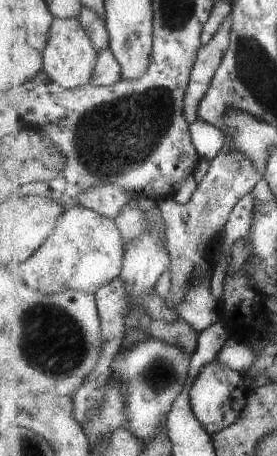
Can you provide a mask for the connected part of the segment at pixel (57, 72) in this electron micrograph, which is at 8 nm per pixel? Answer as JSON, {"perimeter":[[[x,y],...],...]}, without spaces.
{"perimeter":[[[55,18],[51,25],[47,48],[43,52],[43,71],[58,85],[66,89],[74,89],[91,83],[99,61],[99,53],[79,18]]]}

